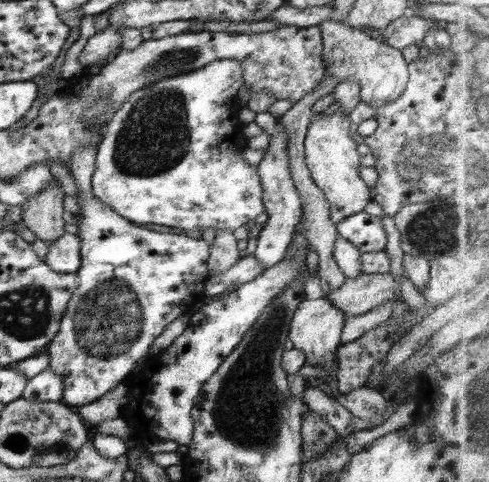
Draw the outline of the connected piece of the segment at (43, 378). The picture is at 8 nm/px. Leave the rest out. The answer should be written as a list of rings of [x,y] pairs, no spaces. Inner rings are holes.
[[[45,370],[27,381],[27,387],[21,398],[39,400],[39,402],[59,402],[63,397],[63,379],[57,372]]]

